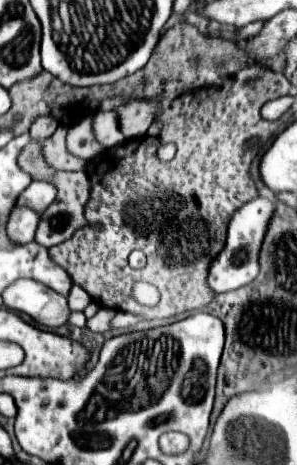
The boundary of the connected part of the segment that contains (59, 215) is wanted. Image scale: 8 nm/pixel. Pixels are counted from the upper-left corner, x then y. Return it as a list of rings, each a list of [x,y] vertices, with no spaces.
[[[33,140],[29,142],[29,148],[25,148],[25,158],[23,160],[23,170],[29,172],[31,176],[35,176],[33,172],[35,170],[41,170],[41,176],[45,176],[45,182],[53,182],[55,188],[57,188],[57,198],[53,200],[53,204],[41,214],[39,218],[39,226],[37,226],[37,234],[35,234],[35,242],[39,242],[41,246],[45,248],[51,248],[55,244],[61,244],[65,240],[69,240],[73,236],[73,230],[79,228],[81,224],[85,224],[85,218],[83,218],[83,206],[87,204],[87,198],[89,198],[89,188],[91,184],[87,182],[87,174],[85,172],[61,172],[61,170],[53,170],[45,158],[43,158],[43,152],[41,152],[41,142]]]

